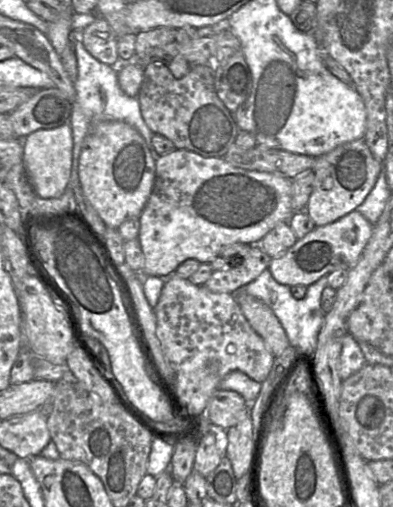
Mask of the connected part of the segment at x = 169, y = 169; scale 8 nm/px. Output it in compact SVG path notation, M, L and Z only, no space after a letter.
M173 149L172 151L159 156L156 161L155 161L155 180L154 180L154 185L150 194L150 197L139 217L140 221L140 229L139 229L139 234L138 234L138 240L141 245L141 249L144 255L144 266L142 271L136 271L136 272L143 272L147 276L171 276L172 274L175 273L177 267L186 261L187 259L196 259L200 263L210 263L212 260L214 260L217 256L220 255L220 253L229 245L235 244L235 243L242 243L242 244L247 244L247 245L256 245L260 244L261 240L264 238L264 236L273 228L275 228L278 224L283 223L283 222L288 222L290 217L293 215L294 211L291 205L291 183L292 179L288 179L273 173L267 173L267 172L260 172L260 171L252 171L252 170L245 170L242 168L235 167L228 163L226 160L223 158L212 158L212 157L203 157L197 153L194 153L192 151L186 150L186 149Z

